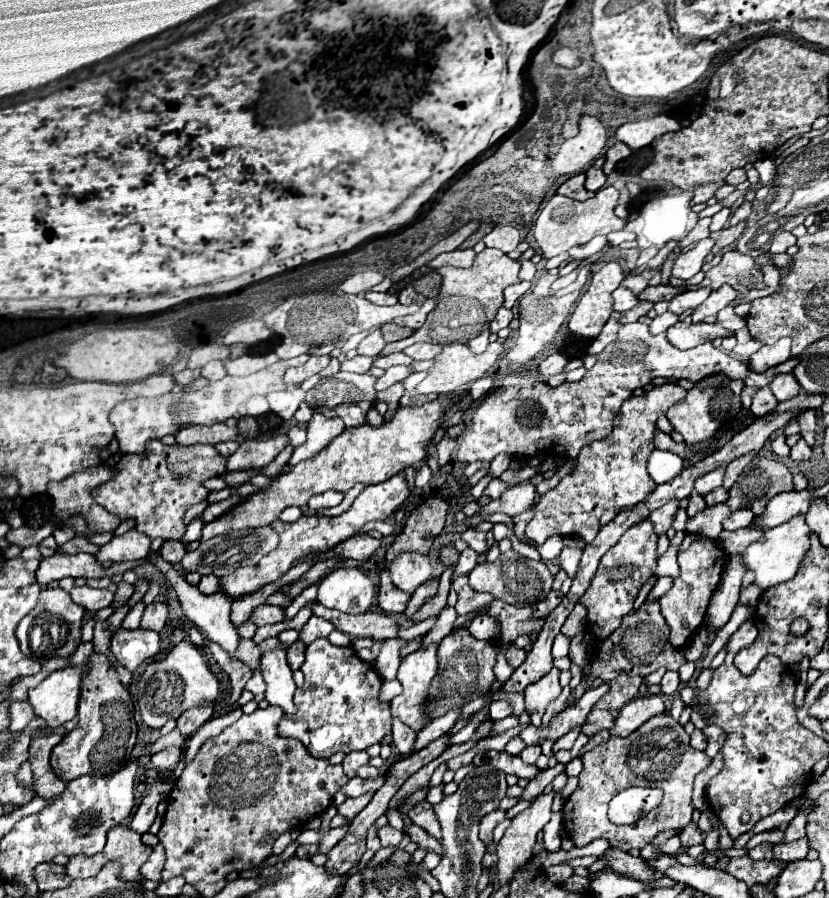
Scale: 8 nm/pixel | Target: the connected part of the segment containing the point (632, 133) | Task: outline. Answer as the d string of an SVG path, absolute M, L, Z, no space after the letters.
M656 115L656 117L650 117L650 119L624 123L616 131L616 139L626 143L630 149L636 151L636 149L648 147L656 137L660 137L664 133L674 133L674 131L680 131L680 129L682 129L682 125L674 117Z

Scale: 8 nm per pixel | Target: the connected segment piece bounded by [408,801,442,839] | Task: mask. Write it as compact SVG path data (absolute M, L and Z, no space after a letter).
M420 801L408 815L410 815L410 819L412 819L414 825L422 827L426 833L430 833L432 837L440 839L440 837L442 837L442 829L440 829L440 823L438 823L438 819L434 817L434 811L432 811L430 807L432 807L432 805L430 805L428 801Z

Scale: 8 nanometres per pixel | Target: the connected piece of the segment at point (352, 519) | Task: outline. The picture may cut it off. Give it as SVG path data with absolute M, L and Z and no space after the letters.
M404 473L394 475L392 479L388 479L386 483L378 483L378 485L370 485L366 487L356 501L352 503L352 507L338 515L338 517L316 517L316 515L302 515L298 521L294 523L282 523L280 519L272 523L272 529L278 533L280 537L280 545L270 551L268 555L264 555L256 565L248 565L248 567L240 567L234 573L220 577L220 587L222 593L226 593L232 601L244 599L256 591L260 591L264 585L278 581L292 565L294 561L310 555L310 553L320 553L320 551L328 551L334 545L346 541L348 537L356 535L368 521L384 521L388 519L392 513L398 511L398 507L404 503L404 499L410 495Z

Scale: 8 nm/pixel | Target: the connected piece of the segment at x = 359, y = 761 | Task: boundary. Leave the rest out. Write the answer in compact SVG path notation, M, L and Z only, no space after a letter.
M360 751L360 753L350 753L344 757L342 761L342 767L344 767L344 773L346 777L356 777L356 771L364 765L368 765L368 753L366 751Z

